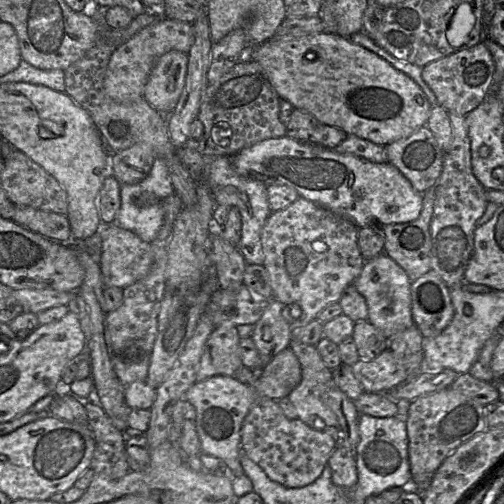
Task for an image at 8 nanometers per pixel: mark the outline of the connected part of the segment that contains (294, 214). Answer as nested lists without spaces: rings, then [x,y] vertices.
[[[304,197],[279,211],[273,211],[262,230],[263,266],[268,272],[272,298],[282,304],[282,315],[290,327],[308,324],[333,302],[339,302],[345,288],[362,272],[365,259],[358,246],[359,229],[350,219]]]

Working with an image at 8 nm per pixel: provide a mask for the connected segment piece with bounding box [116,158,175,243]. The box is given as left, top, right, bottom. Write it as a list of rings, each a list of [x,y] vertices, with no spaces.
[[[156,158],[149,175],[136,184],[120,183],[121,207],[118,211],[116,223],[134,232],[148,243],[156,239],[164,221],[163,200],[174,194],[174,187],[166,162]]]

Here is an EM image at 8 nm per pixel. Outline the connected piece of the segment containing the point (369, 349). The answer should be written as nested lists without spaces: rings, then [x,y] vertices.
[[[369,320],[355,322],[352,337],[360,359],[372,360],[388,348],[388,339]]]

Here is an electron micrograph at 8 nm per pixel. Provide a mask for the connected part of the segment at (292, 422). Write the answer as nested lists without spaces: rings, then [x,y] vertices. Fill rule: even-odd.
[[[262,397],[252,405],[241,427],[241,450],[273,481],[288,488],[313,483],[322,473],[337,440],[299,418],[287,418],[276,400]]]

